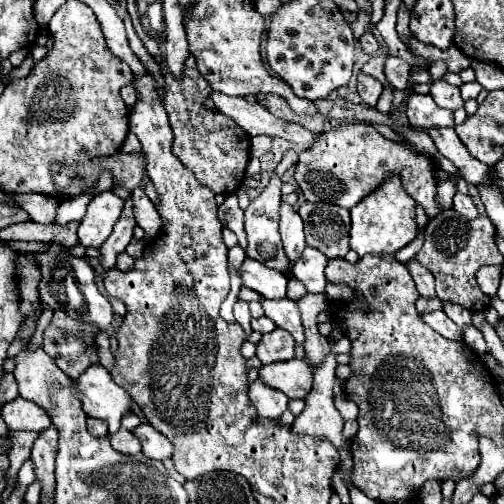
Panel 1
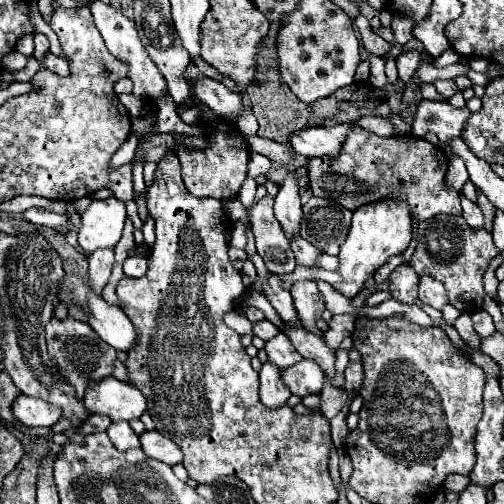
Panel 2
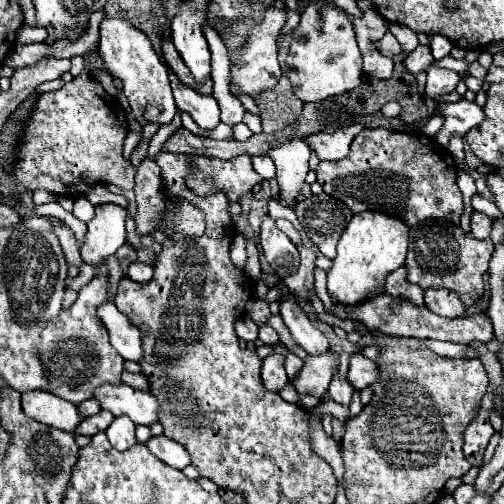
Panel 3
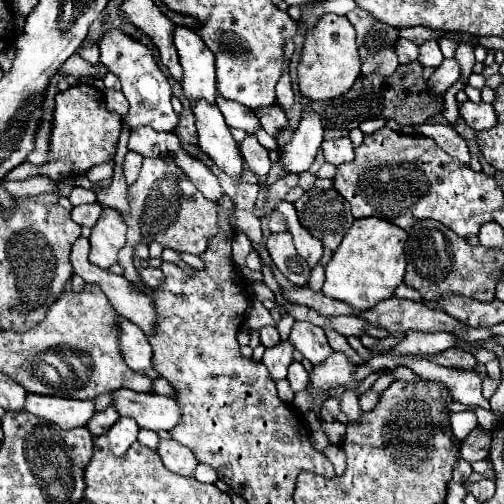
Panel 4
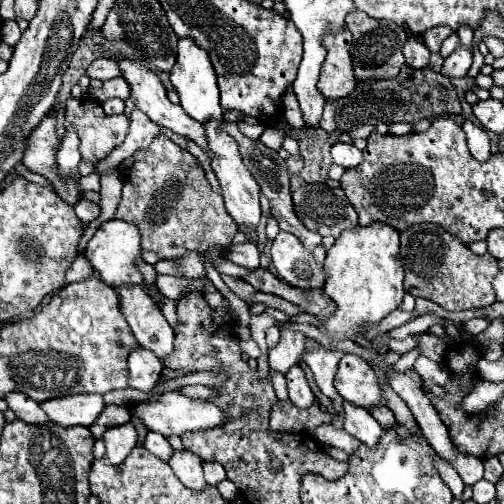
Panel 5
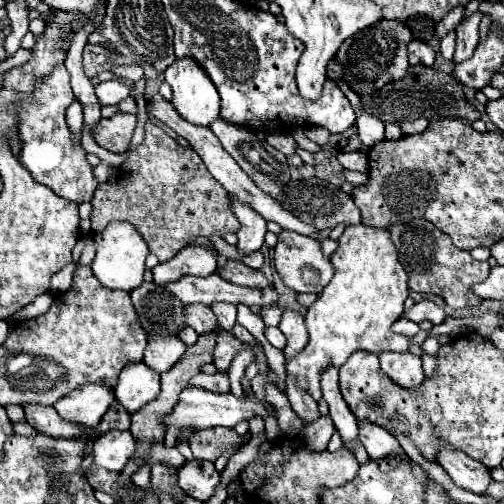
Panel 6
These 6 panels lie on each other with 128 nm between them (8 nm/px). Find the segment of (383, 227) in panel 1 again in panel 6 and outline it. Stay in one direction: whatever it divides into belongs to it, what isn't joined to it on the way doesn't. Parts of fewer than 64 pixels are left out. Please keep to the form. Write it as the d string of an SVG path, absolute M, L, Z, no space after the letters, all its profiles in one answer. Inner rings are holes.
M364 224L348 226L330 260L334 264L334 278L308 308L308 318L304 318L310 342L298 356L286 362L286 372L292 374L298 386L310 392L314 400L320 400L322 370L328 366L342 366L350 354L358 350L374 354L386 350L408 350L408 340L390 330L404 310L404 300L408 298L408 276L398 262L398 252L388 230Z

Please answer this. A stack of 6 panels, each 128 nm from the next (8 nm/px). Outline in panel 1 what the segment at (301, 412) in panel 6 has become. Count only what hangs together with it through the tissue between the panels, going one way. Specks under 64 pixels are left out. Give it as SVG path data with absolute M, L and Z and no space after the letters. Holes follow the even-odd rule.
M282 328L262 334L262 340L256 344L256 356L262 364L292 360L294 358L294 338Z

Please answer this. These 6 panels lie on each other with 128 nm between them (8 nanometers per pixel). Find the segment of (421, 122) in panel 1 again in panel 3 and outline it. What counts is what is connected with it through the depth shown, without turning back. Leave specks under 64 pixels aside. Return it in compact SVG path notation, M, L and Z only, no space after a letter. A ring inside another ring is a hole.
M464 98L454 104L438 104L438 114L444 118L442 128L434 138L440 146L448 146L452 136L464 136L470 128L484 122L484 110Z

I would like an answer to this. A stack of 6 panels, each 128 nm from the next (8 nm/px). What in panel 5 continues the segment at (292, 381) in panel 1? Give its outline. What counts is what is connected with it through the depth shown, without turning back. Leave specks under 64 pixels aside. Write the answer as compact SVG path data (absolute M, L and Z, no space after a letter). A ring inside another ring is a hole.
M356 354L342 356L336 370L336 390L344 400L362 408L372 408L374 404L384 402L374 370Z

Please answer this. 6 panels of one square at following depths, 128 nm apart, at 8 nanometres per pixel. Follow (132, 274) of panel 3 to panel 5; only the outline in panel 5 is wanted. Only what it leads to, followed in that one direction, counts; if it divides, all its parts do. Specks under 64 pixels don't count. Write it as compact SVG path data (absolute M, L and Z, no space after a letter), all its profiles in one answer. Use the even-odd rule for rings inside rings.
M158 274L156 276L156 282L154 286L158 288L158 292L166 298L172 298L172 300L180 300L188 290L198 290L198 292L204 292L204 282L202 280L182 280L182 278L174 278L174 276L162 276Z

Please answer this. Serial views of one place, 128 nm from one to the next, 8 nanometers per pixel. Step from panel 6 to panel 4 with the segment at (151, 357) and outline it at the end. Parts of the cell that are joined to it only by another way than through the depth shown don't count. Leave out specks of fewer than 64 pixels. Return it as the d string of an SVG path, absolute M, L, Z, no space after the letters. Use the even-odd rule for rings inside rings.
M80 236L80 238L72 244L70 264L72 264L74 274L78 274L80 278L84 278L84 282L94 282L94 284L98 284L98 286L102 288L102 292L108 296L112 308L114 308L120 316L132 320L132 322L138 324L146 334L150 334L150 332L154 330L154 324L156 324L156 312L154 312L154 306L152 306L152 302L148 300L148 296L142 294L142 292L138 292L136 288L132 288L132 284L130 284L124 276L116 276L116 274L112 274L112 272L108 272L108 270L102 270L102 268L98 268L98 266L90 264L90 260L88 260L88 248L90 248L90 244L88 244L88 238L84 238L84 236Z

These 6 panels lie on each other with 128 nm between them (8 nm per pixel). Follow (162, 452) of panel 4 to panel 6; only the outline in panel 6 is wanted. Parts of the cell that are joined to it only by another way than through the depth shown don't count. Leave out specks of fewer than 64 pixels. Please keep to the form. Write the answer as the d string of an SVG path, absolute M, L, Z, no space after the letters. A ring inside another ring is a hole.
M186 460L180 468L178 468L178 484L180 488L200 500L200 502L206 502L216 484L220 482L220 474L214 470L214 464L212 462L206 462L206 460Z

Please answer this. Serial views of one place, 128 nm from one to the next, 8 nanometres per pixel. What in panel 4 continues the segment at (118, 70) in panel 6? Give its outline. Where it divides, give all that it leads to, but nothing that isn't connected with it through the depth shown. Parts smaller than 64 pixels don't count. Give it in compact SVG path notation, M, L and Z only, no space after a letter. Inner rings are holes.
M70 56L60 68L58 68L58 74L68 74L68 76L74 76L74 78L104 78L104 74L108 74L108 70L104 66L90 66L86 60L82 60L80 56Z

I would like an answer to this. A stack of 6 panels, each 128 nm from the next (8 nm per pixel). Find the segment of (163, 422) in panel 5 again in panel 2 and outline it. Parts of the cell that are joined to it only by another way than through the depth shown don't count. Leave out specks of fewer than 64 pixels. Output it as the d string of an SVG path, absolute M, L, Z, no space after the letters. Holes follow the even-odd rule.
M110 376L108 380L100 380L100 384L88 384L84 408L90 414L104 414L112 422L120 422L140 418L146 410L146 398L132 384Z

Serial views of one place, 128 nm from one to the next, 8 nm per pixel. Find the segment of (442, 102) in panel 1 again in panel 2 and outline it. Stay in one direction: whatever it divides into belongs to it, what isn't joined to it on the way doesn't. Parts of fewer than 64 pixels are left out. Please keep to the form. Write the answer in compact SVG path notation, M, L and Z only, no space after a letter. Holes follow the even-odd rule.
M436 80L434 82L438 94L444 98L444 100L450 100L456 92L458 92L458 86L454 84L454 80Z

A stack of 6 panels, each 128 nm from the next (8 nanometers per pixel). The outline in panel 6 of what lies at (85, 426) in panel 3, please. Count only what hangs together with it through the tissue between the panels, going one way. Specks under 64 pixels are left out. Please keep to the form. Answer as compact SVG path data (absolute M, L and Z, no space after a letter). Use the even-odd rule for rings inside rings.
M114 402L108 412L102 416L100 424L96 426L96 432L108 432L108 430L128 430L130 428L130 412L124 412L120 402Z

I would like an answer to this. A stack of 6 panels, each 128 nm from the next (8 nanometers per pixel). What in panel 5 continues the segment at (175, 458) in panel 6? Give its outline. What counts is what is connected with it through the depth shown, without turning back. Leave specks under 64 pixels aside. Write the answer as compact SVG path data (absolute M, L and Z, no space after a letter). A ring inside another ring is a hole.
M148 432L146 440L144 440L144 448L148 448L152 454L156 454L160 460L170 460L168 456L172 456L172 446L168 444L168 440L164 436L160 436L158 432Z

